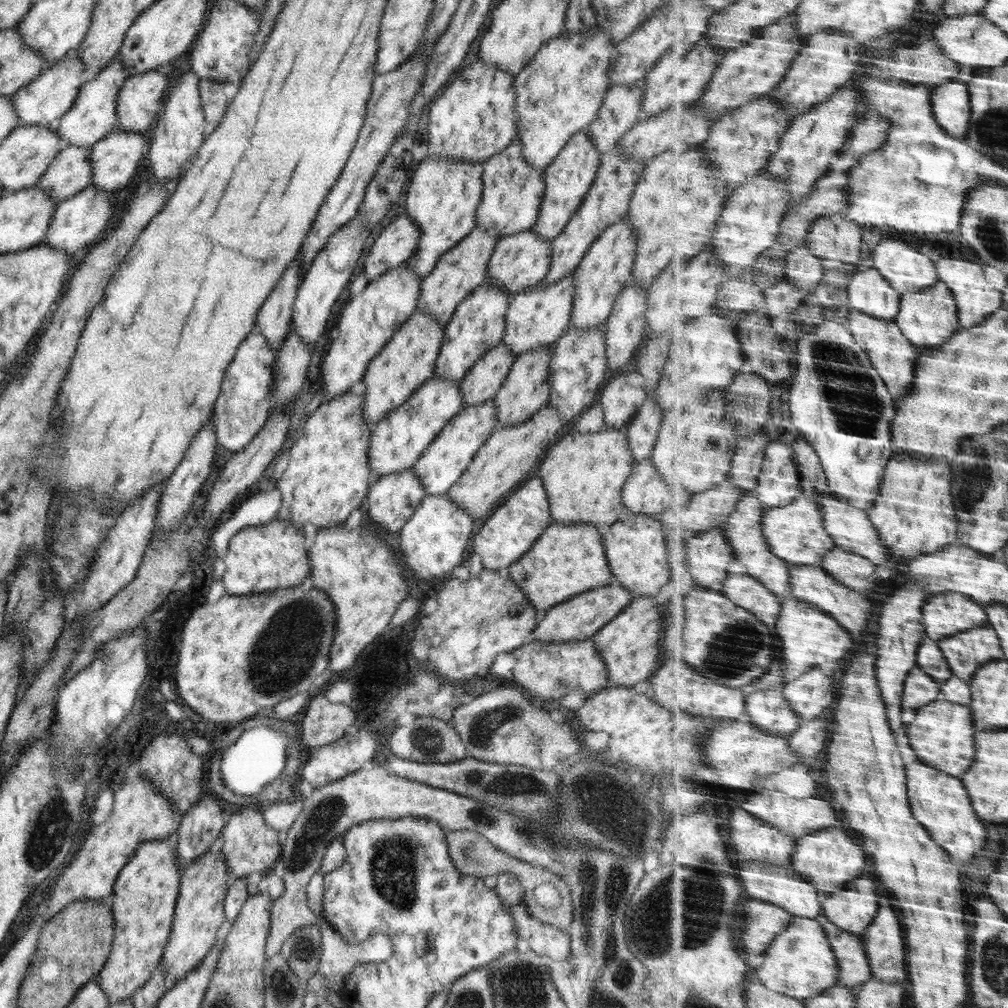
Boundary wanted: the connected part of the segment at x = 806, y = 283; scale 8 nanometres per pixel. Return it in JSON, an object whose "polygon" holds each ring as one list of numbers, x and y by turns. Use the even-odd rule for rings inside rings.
{"polygon":[[809,243,804,248,790,251,787,256,786,280,796,284,802,290,814,290,822,280,824,280,824,268,834,268,824,266,830,262,822,262,823,258,818,258,809,247]]}

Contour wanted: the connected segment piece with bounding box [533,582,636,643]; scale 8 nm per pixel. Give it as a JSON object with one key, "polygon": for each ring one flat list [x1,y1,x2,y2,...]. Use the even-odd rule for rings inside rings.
{"polygon":[[617,582,578,594,564,603,554,605,545,612,544,618,534,627,533,640,545,643,566,643,590,639,625,606,628,606,635,597,634,593,630,593]]}

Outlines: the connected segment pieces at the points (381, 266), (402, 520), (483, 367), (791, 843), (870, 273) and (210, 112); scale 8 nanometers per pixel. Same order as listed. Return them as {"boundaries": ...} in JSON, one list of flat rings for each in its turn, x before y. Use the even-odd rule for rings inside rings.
{"boundaries":[[[408,215,397,216,383,229,364,258,363,273,368,282,407,262,420,238,421,230]],[[413,467,402,472,382,475,374,485,368,489,368,496,365,500,366,512,370,516,370,522,376,527,384,528,386,532,398,532,406,525,408,519,420,506,421,500,427,495,420,479,413,471]],[[503,342,485,352,460,380,463,406,493,399,515,358,515,354]],[[736,810,728,828,738,854,752,860,770,860,774,864,792,864,800,837,788,834,769,822,764,822,748,810]],[[875,266,871,269,860,270,853,275,850,284,851,308,858,308,872,316,896,320,901,313,904,295,890,282,889,278,881,273]],[[213,79,199,80,199,95,202,103,202,113,205,115,210,129,224,119,227,103,230,101,223,92,222,83]]]}

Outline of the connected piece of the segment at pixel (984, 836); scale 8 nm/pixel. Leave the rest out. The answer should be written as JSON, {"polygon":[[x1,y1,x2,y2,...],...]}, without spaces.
{"polygon":[[922,760,911,763,908,774,910,802,917,819,932,832,934,838,938,838,938,842,942,842,942,846,946,846,946,850,950,850,950,854,954,854,956,860,962,862,962,866,966,866,988,840,988,830,973,805,966,783,960,777,950,776,943,770,924,764]]}

